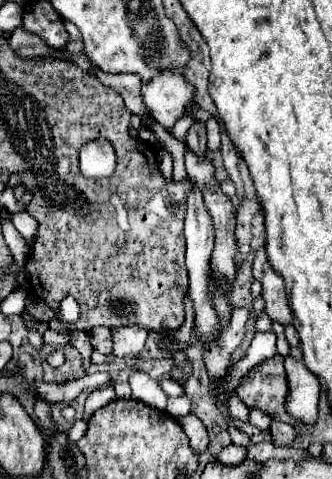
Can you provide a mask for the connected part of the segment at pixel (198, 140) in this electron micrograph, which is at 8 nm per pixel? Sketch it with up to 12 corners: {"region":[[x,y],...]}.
{"region":[[194,123],[184,141],[198,157],[206,153],[206,127]]}

